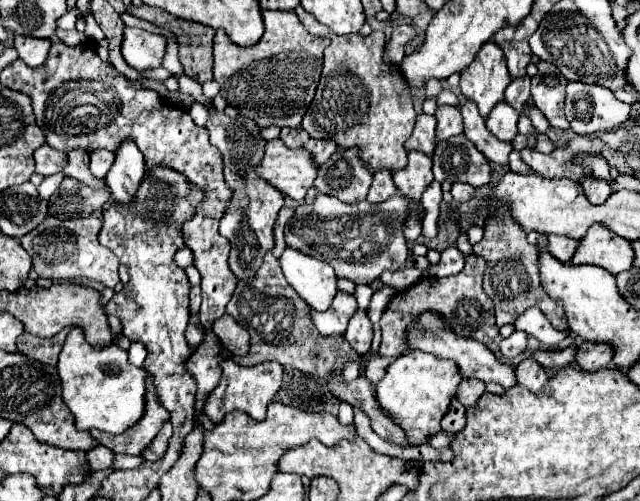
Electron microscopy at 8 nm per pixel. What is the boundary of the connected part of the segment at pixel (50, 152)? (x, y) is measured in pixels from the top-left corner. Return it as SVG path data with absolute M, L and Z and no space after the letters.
M42 144L34 152L34 160L36 160L36 172L42 176L50 176L50 174L56 174L64 168L66 152L58 152L58 150L50 148L48 144Z

